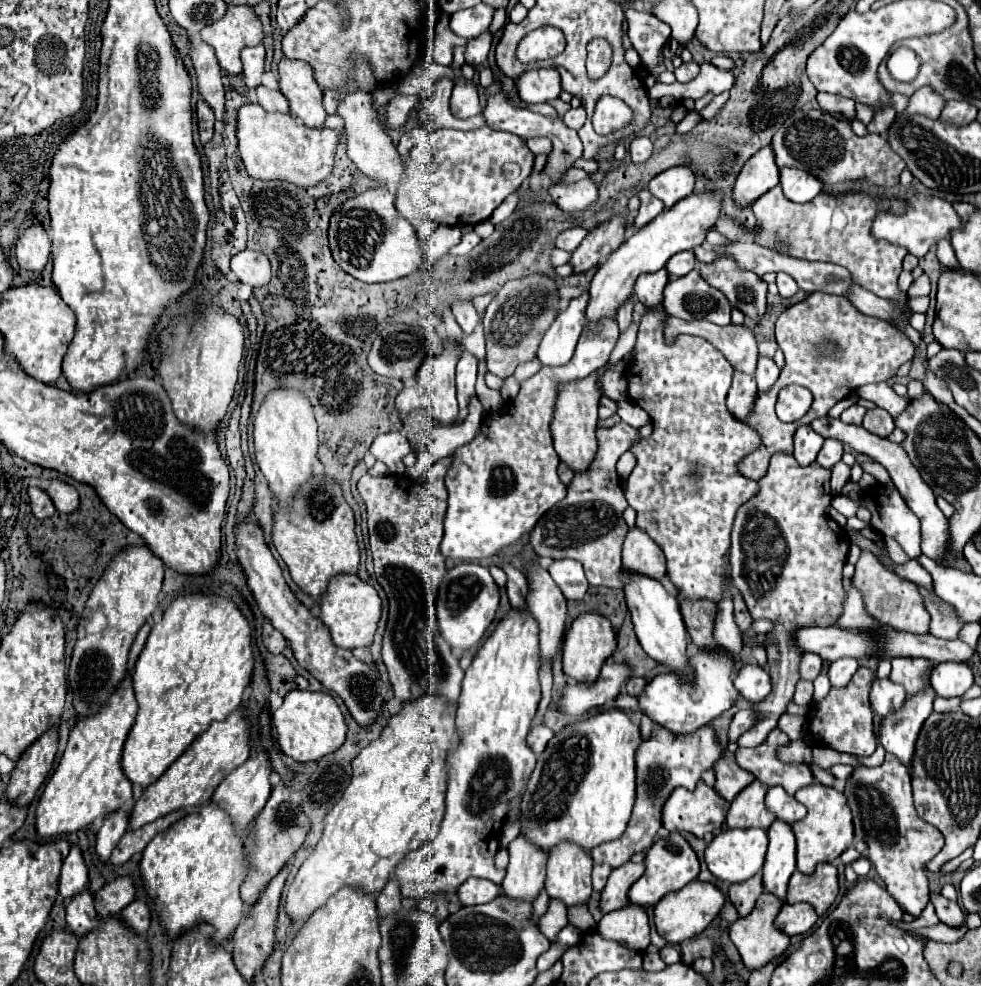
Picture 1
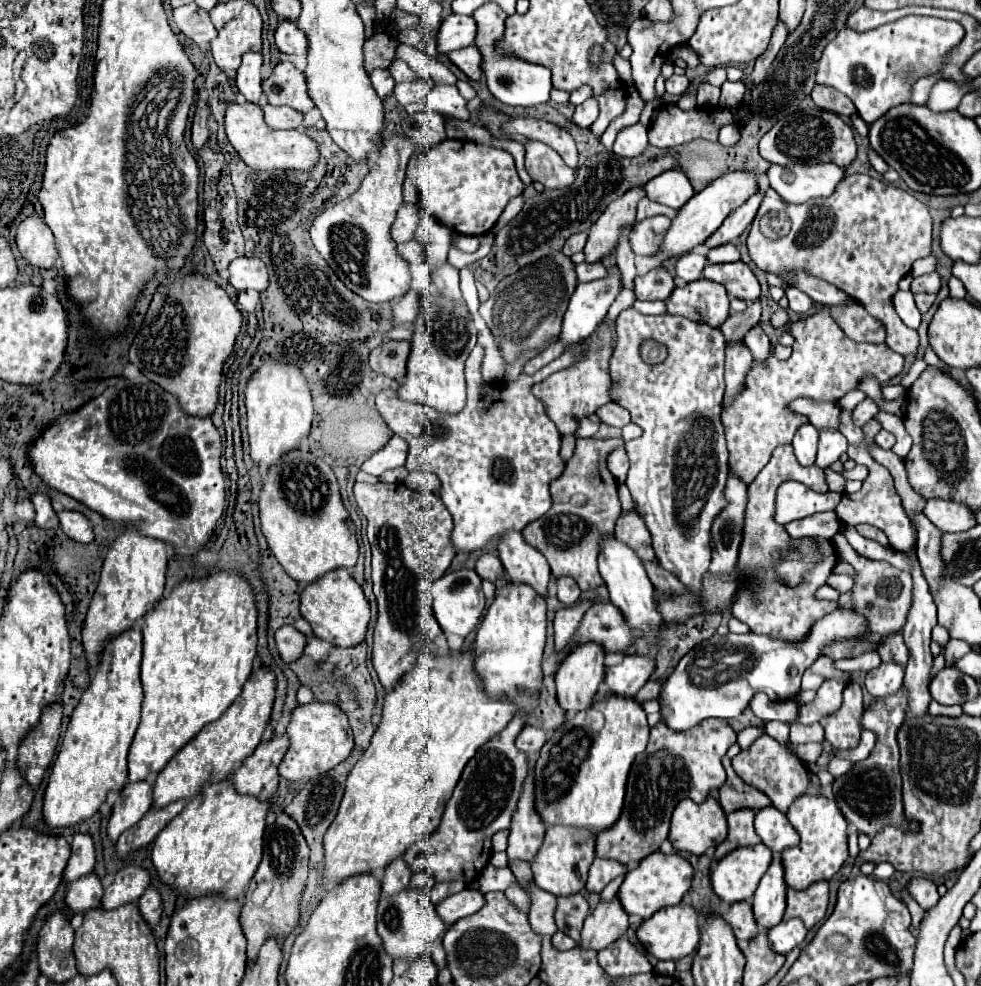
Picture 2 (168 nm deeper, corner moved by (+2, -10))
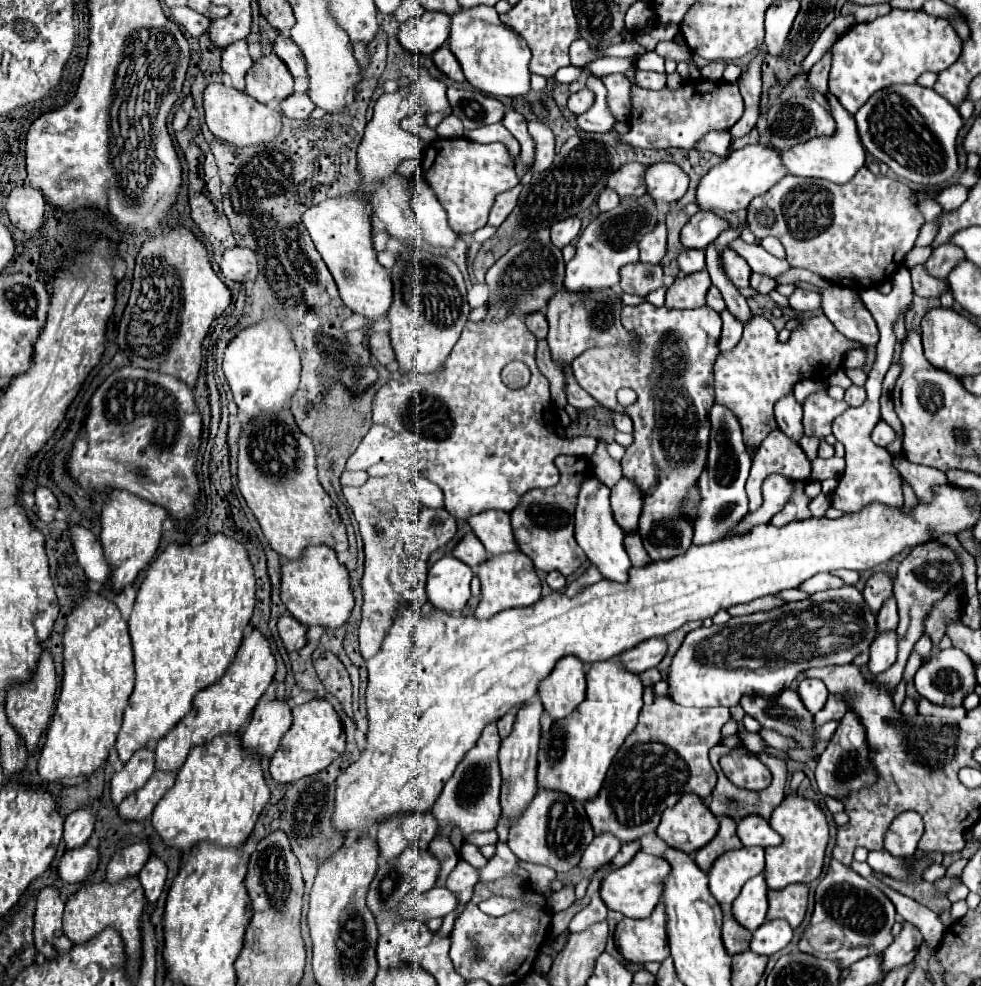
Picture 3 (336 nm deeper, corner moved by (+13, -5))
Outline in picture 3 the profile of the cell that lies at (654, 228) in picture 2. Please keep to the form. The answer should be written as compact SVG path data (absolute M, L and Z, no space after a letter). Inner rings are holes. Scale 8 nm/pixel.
M661 219L653 231L649 231L641 241L639 241L639 251L641 251L641 261L645 263L659 263L665 255L667 249L667 231L665 231L665 221Z

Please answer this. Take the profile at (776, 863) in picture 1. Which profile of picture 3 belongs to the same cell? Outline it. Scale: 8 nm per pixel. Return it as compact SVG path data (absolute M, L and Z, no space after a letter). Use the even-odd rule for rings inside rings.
M757 875L743 885L739 897L733 901L731 913L749 931L755 931L765 921L765 915L767 915L767 883L765 883L763 875Z

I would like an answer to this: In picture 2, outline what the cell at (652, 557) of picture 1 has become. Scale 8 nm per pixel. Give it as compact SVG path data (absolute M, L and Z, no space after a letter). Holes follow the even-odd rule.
M636 508L622 512L616 520L616 538L628 544L642 562L654 560L654 550L650 542L650 532L642 520L642 516L636 512Z

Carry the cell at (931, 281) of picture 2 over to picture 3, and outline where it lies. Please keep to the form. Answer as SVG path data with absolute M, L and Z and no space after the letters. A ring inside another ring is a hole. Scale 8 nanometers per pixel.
M947 243L947 245L935 247L933 253L931 253L931 257L925 261L923 267L925 267L925 271L927 271L929 275L933 275L933 277L947 277L949 271L951 271L961 259L965 259L965 257L961 255L961 251L957 251L957 247L953 247L951 243Z

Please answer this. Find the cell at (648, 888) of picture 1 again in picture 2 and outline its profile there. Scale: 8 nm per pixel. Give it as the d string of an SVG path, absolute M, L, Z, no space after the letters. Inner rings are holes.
M654 852L626 874L618 890L618 900L628 914L636 914L646 920L660 908L680 904L682 896L690 890L690 884L692 884L692 866L682 856L678 854L666 856L662 852Z

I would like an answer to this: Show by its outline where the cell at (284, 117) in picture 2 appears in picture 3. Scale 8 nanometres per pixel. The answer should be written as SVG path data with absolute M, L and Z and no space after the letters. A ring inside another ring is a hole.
M293 93L285 101L281 101L281 113L289 119L307 119L309 113L315 109L307 93Z

